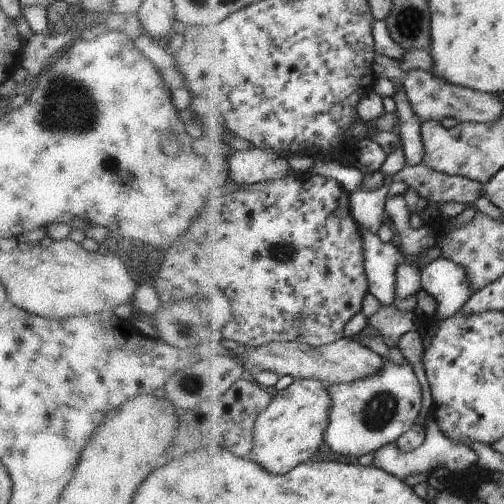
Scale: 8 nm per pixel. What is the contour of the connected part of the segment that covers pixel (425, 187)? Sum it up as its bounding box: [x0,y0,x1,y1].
[390,165,483,204]

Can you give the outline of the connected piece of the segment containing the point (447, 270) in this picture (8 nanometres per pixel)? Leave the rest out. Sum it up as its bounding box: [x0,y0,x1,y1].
[419,256,476,321]

